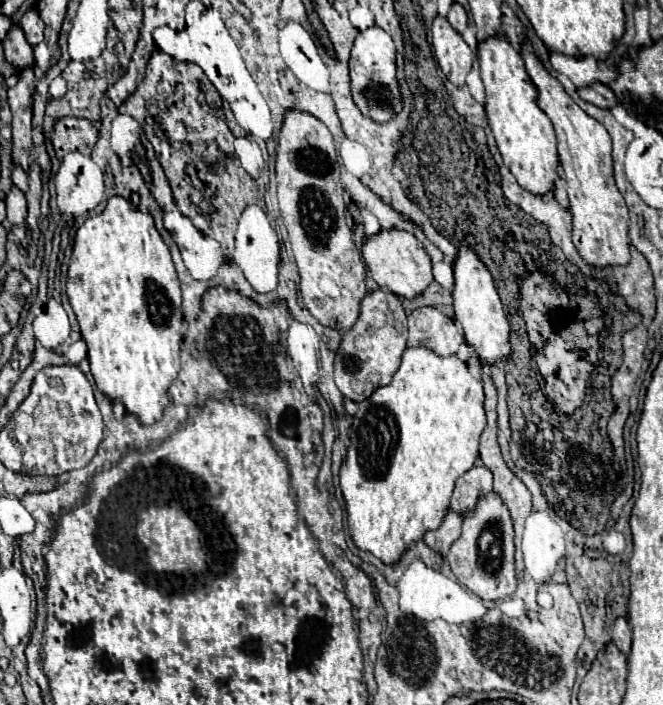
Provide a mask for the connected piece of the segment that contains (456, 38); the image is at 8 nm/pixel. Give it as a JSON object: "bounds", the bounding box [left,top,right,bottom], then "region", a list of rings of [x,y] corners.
{"bounds":[432,16,474,86],"region":[[[436,16],[432,24],[432,46],[434,56],[442,68],[442,72],[452,80],[456,86],[462,86],[466,80],[466,74],[472,68],[474,52],[464,42],[464,38],[450,26],[448,18]]]}

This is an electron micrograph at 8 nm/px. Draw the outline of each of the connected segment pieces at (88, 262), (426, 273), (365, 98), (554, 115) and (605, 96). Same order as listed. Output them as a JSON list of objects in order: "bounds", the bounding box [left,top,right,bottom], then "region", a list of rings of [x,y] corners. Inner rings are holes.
[{"bounds":[66,196,184,424],"region":[[[112,196],[102,214],[88,218],[76,232],[66,292],[76,312],[82,338],[88,344],[88,360],[96,386],[110,400],[122,402],[142,424],[160,420],[164,408],[168,406],[166,392],[180,372],[184,316],[176,268],[166,242],[154,226],[152,214],[136,210],[136,206],[122,196]]]},{"bounds":[362,228,432,298],"region":[[[390,228],[390,230],[380,230],[374,236],[368,236],[362,246],[362,256],[378,286],[392,290],[400,298],[414,298],[422,294],[424,288],[432,282],[430,256],[426,254],[422,242],[406,230]]]},{"bounds":[350,26,402,124],"region":[[[378,26],[358,34],[350,54],[350,90],[358,110],[378,124],[392,120],[402,110],[402,92],[396,70],[396,48],[392,38]]]},{"bounds":[522,44,628,268],"region":[[[528,44],[526,50],[522,50],[522,58],[526,62],[528,76],[538,90],[536,102],[548,114],[556,130],[558,154],[568,182],[570,212],[574,216],[572,240],[576,244],[576,250],[588,264],[596,268],[610,264],[628,264],[628,208],[614,182],[610,134],[600,122],[590,118],[578,104],[574,104],[574,100],[564,92],[562,84],[554,76],[550,76],[550,72],[530,54]]]},{"bounds":[578,82,616,108],"region":[[[594,82],[590,86],[584,86],[582,90],[578,90],[578,94],[580,94],[582,100],[586,100],[586,102],[598,106],[598,108],[612,108],[612,106],[616,106],[614,92],[602,82]]]}]

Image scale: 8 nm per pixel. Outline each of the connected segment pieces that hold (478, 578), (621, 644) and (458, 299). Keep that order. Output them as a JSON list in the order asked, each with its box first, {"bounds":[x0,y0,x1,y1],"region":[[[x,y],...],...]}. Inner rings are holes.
[{"bounds":[446,492,516,600],"region":[[[488,492],[476,502],[476,508],[466,514],[462,524],[460,538],[452,544],[446,556],[454,576],[470,588],[482,600],[500,600],[510,596],[516,590],[516,572],[514,572],[514,528],[510,512],[498,494]],[[498,546],[500,554],[490,554]]]},{"bounds":[612,618,632,656],"region":[[[618,618],[616,624],[614,624],[614,630],[612,630],[612,642],[618,646],[618,650],[628,656],[630,652],[630,644],[632,644],[632,630],[626,622],[626,618]]]},{"bounds":[452,246,510,364],"region":[[[460,246],[456,254],[452,298],[454,298],[454,320],[460,322],[466,342],[476,346],[480,362],[492,364],[506,360],[506,354],[510,354],[510,342],[508,342],[510,330],[508,330],[506,312],[502,308],[492,272],[486,268],[482,258],[470,246]]]}]

